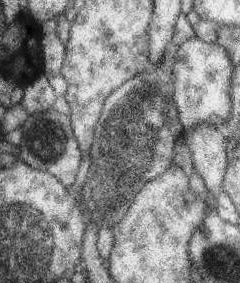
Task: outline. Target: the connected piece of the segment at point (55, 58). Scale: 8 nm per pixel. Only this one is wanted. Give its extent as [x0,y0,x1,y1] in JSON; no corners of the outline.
[40,18,64,78]

